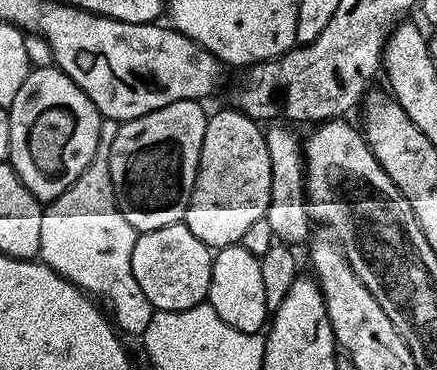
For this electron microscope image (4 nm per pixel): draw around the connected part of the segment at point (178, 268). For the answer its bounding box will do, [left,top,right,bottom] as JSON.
[132,222,213,311]

